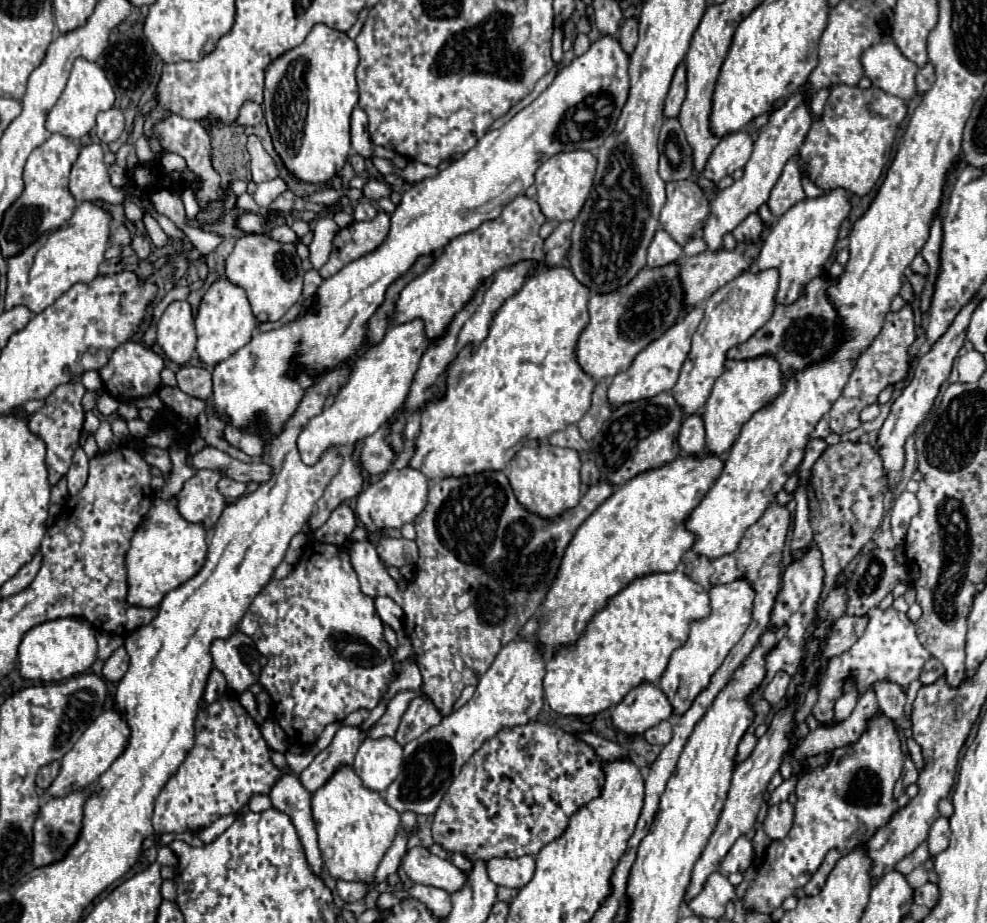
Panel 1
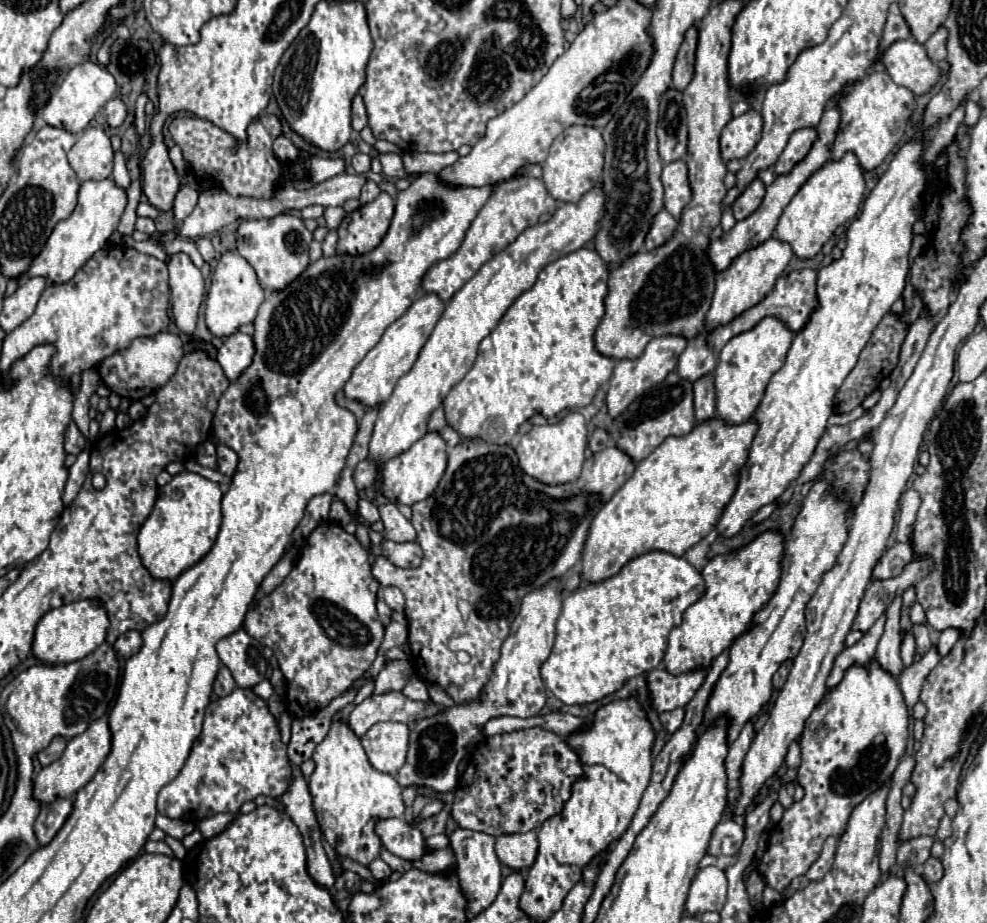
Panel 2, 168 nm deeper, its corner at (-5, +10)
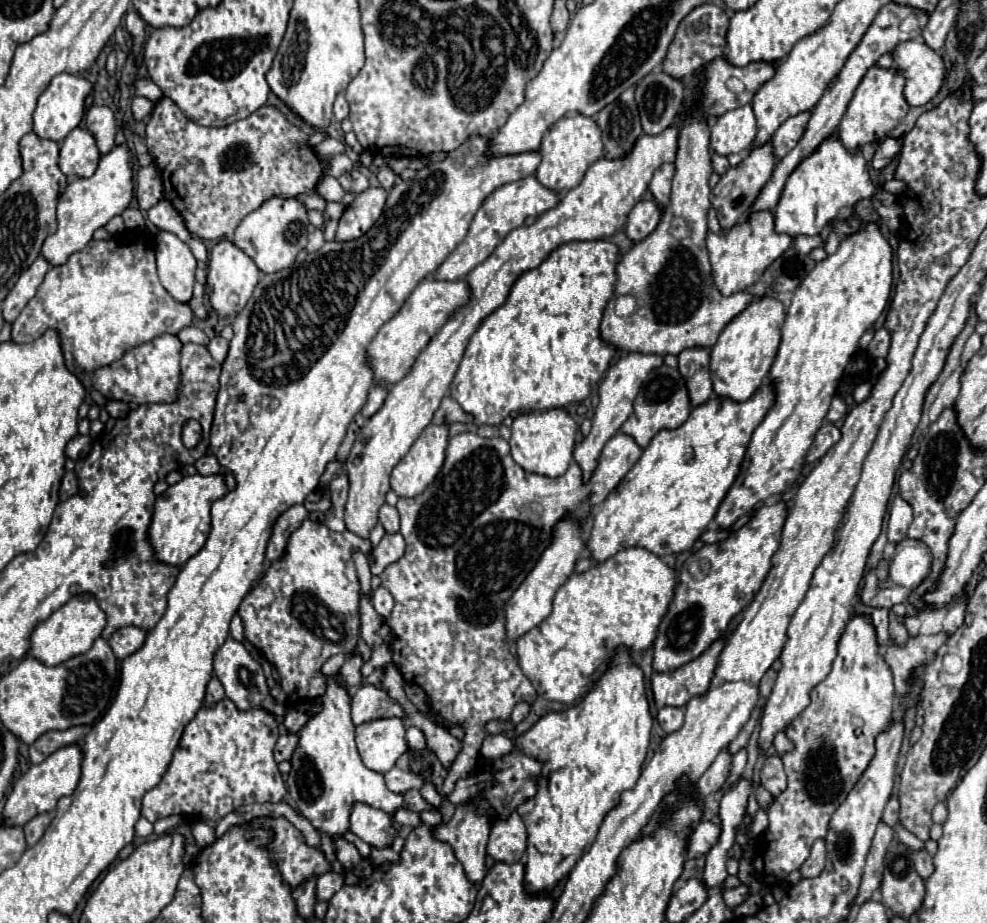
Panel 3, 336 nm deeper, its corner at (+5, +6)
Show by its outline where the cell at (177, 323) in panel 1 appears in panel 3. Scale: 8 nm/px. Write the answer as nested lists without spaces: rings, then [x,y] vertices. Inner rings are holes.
[[[160,231],[156,235],[154,253],[162,287],[174,297],[174,301],[188,303],[192,299],[196,271],[196,259],[188,245],[182,243],[174,233]]]

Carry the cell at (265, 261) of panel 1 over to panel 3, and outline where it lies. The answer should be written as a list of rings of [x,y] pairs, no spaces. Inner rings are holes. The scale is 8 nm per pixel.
[[[268,199],[260,209],[252,211],[236,227],[232,243],[244,251],[262,273],[278,273],[296,261],[298,251],[306,247],[308,213],[298,199]]]

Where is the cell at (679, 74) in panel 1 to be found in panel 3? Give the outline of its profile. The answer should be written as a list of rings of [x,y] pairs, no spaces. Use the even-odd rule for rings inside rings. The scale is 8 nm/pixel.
[[[708,3],[694,7],[678,25],[674,41],[670,43],[668,53],[662,61],[664,73],[674,79],[686,79],[702,63],[722,57],[726,51],[726,31],[728,31],[728,15],[724,13],[724,9],[720,9],[716,5],[708,5]]]

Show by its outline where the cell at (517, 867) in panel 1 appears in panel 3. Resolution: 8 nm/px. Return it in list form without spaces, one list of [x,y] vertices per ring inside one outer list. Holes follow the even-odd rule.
[[[512,813],[506,821],[494,823],[486,851],[494,861],[500,861],[500,863],[518,863],[522,859],[522,855],[526,851],[526,827],[524,827],[524,821],[520,819],[518,813]]]

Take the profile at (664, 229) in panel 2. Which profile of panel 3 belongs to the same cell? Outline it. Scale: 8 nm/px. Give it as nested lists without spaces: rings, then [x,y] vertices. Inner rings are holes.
[[[646,199],[646,201],[640,201],[634,205],[634,209],[630,211],[628,215],[628,221],[626,221],[626,235],[628,239],[632,239],[634,243],[642,241],[644,237],[648,237],[656,225],[660,223],[660,209],[654,201]]]

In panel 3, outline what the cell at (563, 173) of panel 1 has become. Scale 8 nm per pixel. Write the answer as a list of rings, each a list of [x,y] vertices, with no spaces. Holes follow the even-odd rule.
[[[580,113],[562,117],[544,135],[540,155],[542,155],[542,163],[536,169],[536,179],[546,189],[554,191],[556,195],[564,195],[570,189],[574,189],[576,185],[580,185],[580,181],[582,181],[584,173],[588,171],[588,167],[594,165],[604,155],[602,133],[600,133],[596,121],[592,117],[580,117]]]

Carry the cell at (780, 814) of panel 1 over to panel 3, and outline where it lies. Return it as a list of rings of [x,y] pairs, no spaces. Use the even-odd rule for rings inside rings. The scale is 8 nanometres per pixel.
[[[778,755],[766,757],[760,779],[762,779],[762,787],[768,789],[774,797],[778,797],[786,789],[786,773],[782,767],[782,759]]]

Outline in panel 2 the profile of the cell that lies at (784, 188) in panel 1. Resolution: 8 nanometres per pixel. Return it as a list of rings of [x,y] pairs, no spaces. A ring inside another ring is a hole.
[[[814,127],[796,129],[796,131],[790,135],[788,145],[784,147],[784,151],[782,151],[780,157],[778,157],[776,175],[788,173],[798,161],[802,161],[802,159],[808,155],[814,139],[816,139],[816,129],[814,129]]]

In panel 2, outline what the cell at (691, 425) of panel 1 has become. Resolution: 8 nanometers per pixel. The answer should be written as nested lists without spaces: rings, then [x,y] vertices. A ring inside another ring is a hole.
[[[712,373],[694,381],[694,415],[698,423],[714,419],[716,415],[716,391]]]

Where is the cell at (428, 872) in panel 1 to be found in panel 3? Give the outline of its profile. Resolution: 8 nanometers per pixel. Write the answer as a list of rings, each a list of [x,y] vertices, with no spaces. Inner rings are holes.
[[[356,803],[352,807],[350,831],[376,849],[392,847],[394,839],[398,837],[398,831],[394,829],[390,815],[380,809],[372,809],[364,803]]]

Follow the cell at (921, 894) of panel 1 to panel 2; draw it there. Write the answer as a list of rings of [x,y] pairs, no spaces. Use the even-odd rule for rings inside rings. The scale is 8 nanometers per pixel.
[[[930,857],[926,863],[924,863],[924,879],[928,881],[928,883],[936,883],[936,881],[940,881],[942,879],[942,873],[944,873],[944,869],[942,869],[942,863],[940,863],[940,859],[936,859],[936,857]]]

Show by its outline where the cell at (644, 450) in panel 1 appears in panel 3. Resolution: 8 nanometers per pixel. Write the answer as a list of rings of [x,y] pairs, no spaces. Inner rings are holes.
[[[666,365],[654,369],[648,379],[644,381],[636,401],[634,401],[634,411],[626,419],[626,423],[620,427],[620,433],[630,435],[638,447],[646,447],[650,439],[662,431],[662,429],[678,429],[690,415],[692,405],[688,401],[688,389],[684,377],[678,373],[678,369],[668,369]]]

